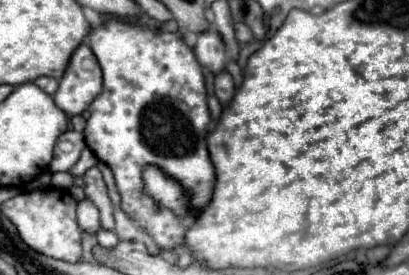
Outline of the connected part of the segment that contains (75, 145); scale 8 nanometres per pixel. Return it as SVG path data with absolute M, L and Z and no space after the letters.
M66 131L56 141L54 159L50 161L48 169L52 173L56 173L56 171L70 171L74 167L74 163L80 159L80 153L82 153L84 147L86 147L86 141L84 141L82 133L78 133L78 131Z

